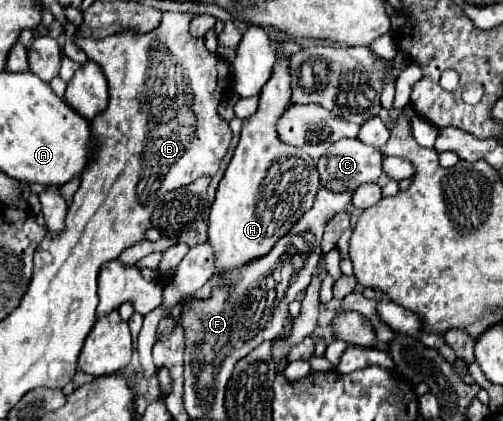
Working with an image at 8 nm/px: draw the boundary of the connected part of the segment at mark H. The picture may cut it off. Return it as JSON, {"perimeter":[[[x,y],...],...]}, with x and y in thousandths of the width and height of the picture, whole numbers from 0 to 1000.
{"perimeter":[[[557,135],[537,192],[517,221],[513,264],[481,297],[481,321],[465,373],[429,449],[429,473],[414,511],[414,577],[429,610],[429,653],[505,615],[525,610],[545,577],[608,506],[636,444],[632,401],[620,373],[592,349],[565,344],[549,316],[549,287],[577,254],[573,140]]]}

